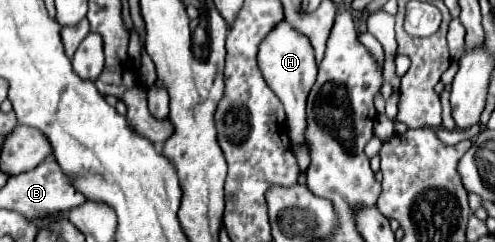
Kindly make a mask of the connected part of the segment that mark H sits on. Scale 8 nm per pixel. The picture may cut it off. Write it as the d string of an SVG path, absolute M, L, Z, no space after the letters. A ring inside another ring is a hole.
M280 21L260 43L258 51L258 67L262 71L264 81L268 87L276 93L276 97L282 101L286 111L286 123L288 133L294 143L304 143L304 127L306 127L306 99L314 85L316 75L316 63L314 63L314 51L310 41L300 35L288 21Z

